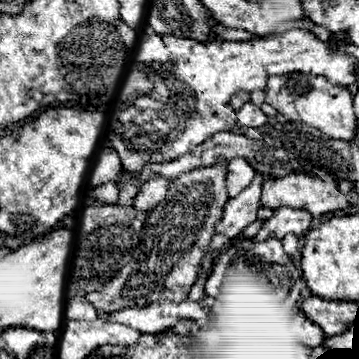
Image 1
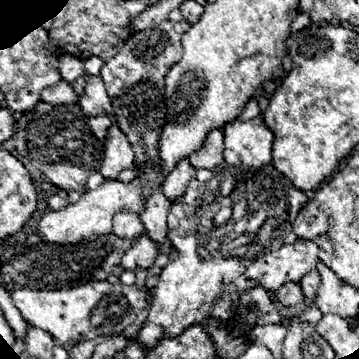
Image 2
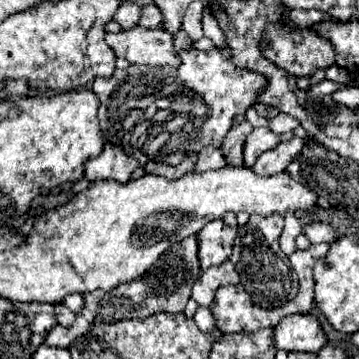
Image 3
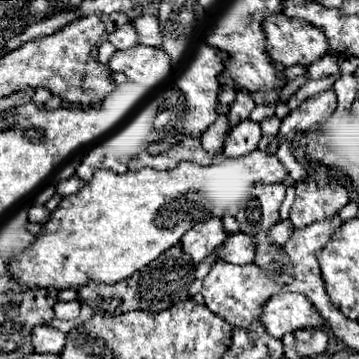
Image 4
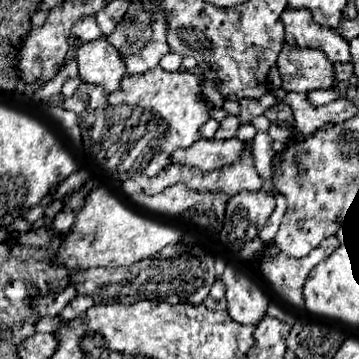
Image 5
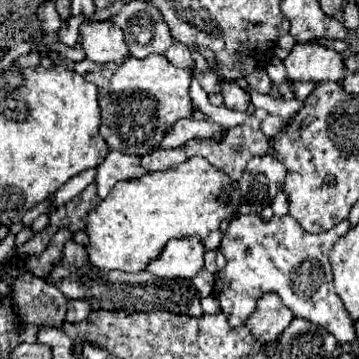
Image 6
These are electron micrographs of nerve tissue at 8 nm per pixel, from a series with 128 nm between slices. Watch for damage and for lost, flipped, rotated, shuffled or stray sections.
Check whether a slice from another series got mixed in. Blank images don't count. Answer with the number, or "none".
none

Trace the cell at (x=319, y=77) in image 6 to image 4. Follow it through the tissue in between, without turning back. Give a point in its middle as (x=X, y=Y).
(x=292, y=42)

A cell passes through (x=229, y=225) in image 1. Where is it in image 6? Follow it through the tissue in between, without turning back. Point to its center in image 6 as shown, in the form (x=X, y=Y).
(x=183, y=258)

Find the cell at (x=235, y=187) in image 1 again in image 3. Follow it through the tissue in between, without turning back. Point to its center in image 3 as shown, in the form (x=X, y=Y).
(x=276, y=161)

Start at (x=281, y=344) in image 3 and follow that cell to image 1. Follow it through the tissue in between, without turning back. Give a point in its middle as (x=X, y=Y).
(x=334, y=318)

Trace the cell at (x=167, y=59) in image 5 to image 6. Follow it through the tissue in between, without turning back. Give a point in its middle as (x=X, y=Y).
(x=180, y=56)

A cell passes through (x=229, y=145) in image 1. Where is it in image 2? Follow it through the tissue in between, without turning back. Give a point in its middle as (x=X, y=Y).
(x=23, y=259)

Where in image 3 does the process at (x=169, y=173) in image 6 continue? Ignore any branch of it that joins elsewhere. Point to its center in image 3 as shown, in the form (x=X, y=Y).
(x=112, y=234)

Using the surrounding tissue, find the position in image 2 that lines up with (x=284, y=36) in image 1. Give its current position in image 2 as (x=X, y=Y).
(x=144, y=347)

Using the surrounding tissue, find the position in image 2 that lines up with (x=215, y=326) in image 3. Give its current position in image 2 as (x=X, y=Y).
(x=71, y=76)

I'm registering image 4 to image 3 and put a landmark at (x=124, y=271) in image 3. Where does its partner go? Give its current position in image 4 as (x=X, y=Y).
(x=127, y=269)

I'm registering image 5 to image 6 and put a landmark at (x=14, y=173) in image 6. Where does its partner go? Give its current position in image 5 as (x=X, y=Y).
(x=24, y=153)

